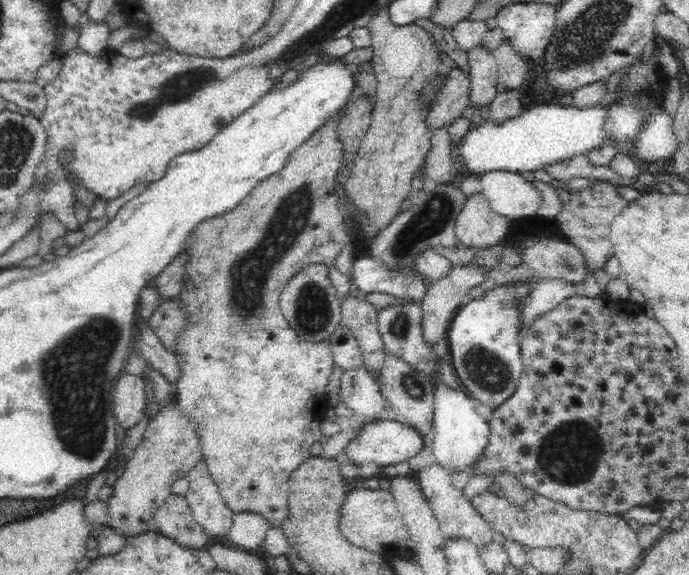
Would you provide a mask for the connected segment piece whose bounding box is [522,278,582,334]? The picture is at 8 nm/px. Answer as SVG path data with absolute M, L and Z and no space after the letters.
M541 279L535 281L530 298L522 300L522 334L540 316L558 307L564 300L582 295L582 284L572 284L564 279Z

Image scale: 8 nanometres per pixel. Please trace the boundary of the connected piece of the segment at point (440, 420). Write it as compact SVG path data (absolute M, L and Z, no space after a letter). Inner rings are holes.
M438 376L434 380L433 394L433 453L435 462L449 468L451 473L455 470L470 468L476 458L482 454L482 448L488 444L489 430L486 422L474 414L474 404L468 398L465 390L457 391L448 387ZM470 428L479 430L470 430Z

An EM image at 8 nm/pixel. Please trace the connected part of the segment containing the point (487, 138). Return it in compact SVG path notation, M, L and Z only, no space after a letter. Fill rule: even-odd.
M555 103L523 110L506 122L485 118L478 126L468 128L459 142L450 144L452 168L460 170L460 177L479 176L497 170L521 174L545 170L547 166L563 163L579 154L588 154L604 143L613 143L605 130L608 109L601 104L580 109Z

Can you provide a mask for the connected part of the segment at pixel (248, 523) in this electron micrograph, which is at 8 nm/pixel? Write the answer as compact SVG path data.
M248 509L233 514L233 523L227 536L233 544L238 544L245 550L254 550L254 548L260 548L265 541L270 527L271 524L261 514Z

